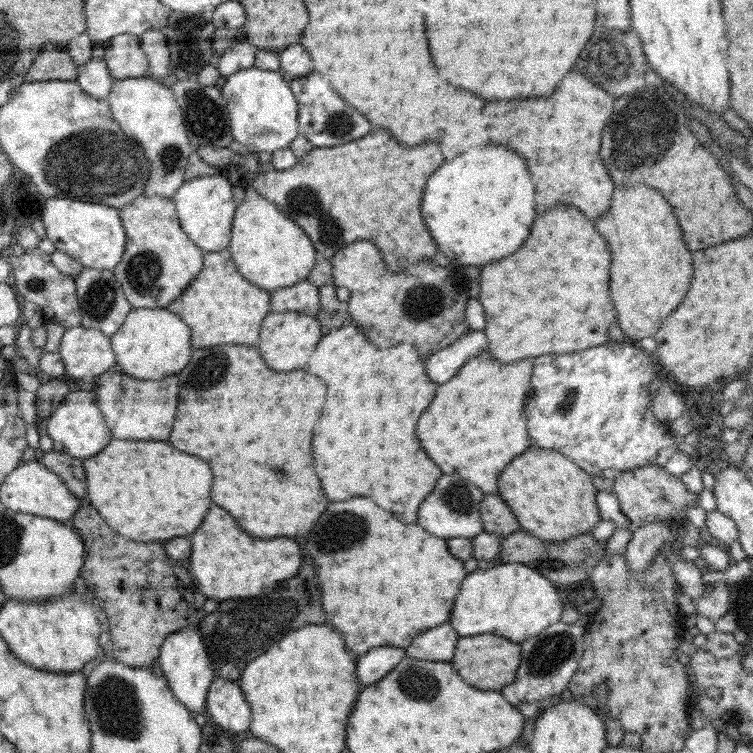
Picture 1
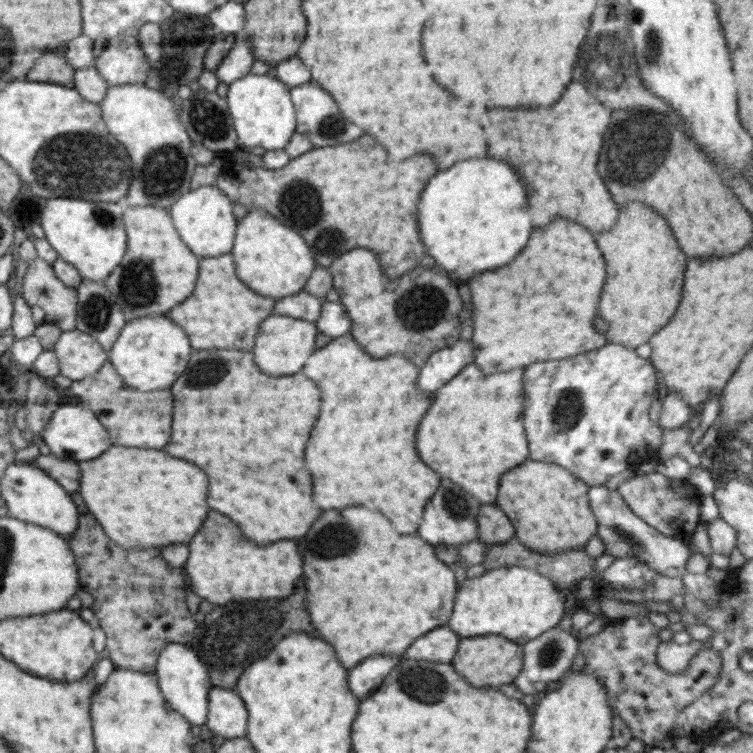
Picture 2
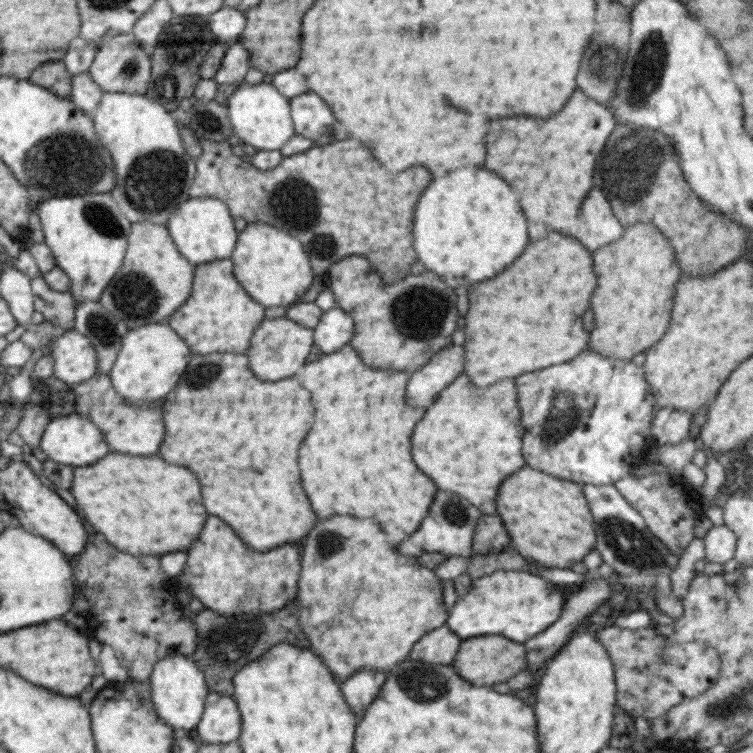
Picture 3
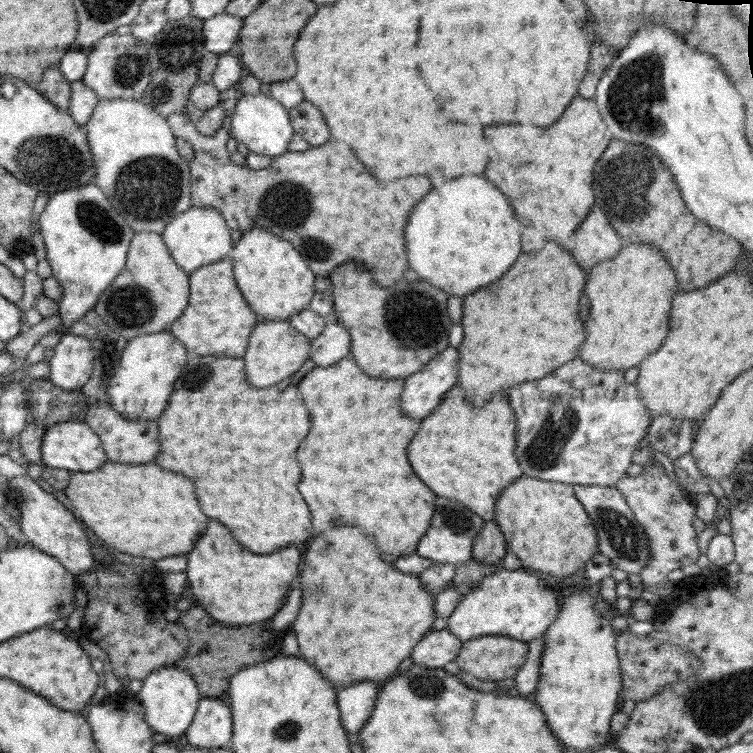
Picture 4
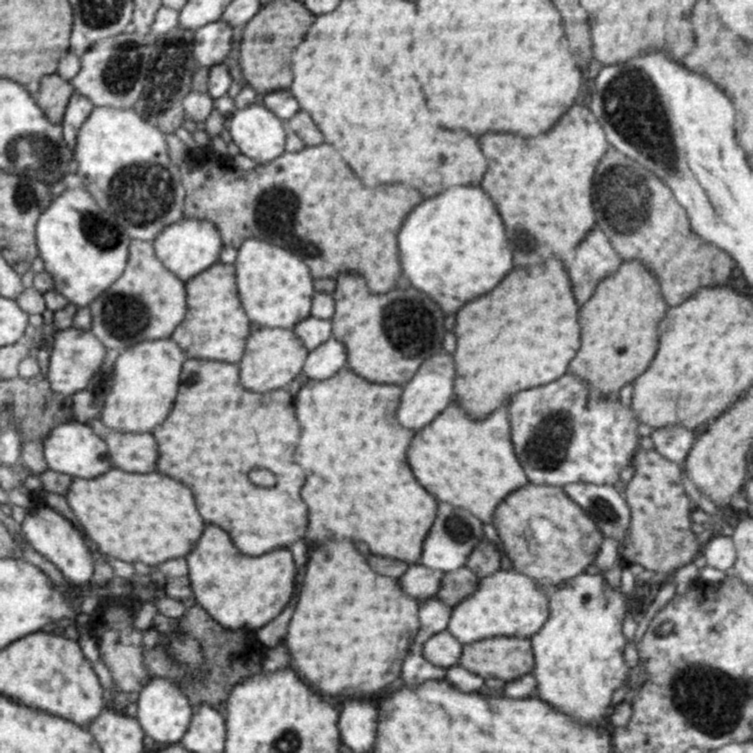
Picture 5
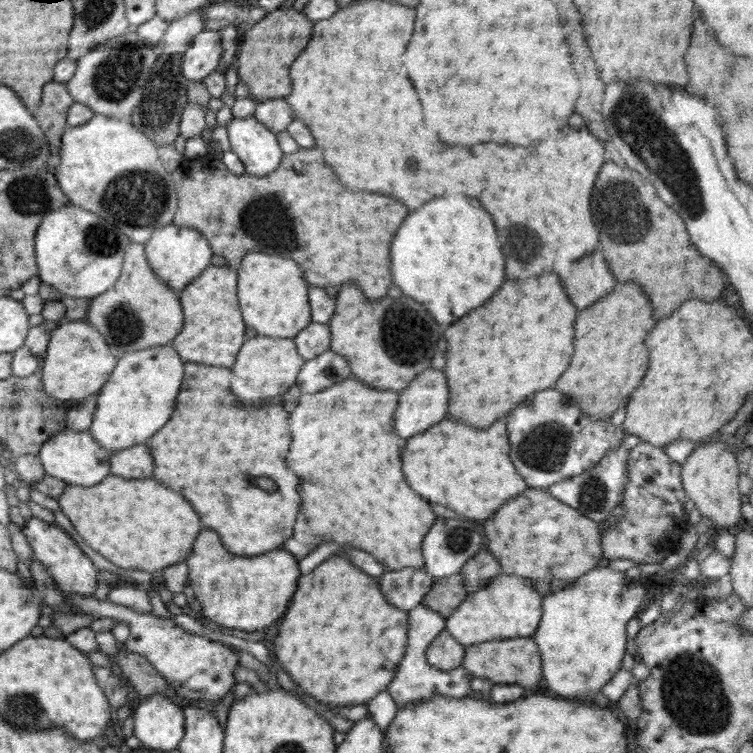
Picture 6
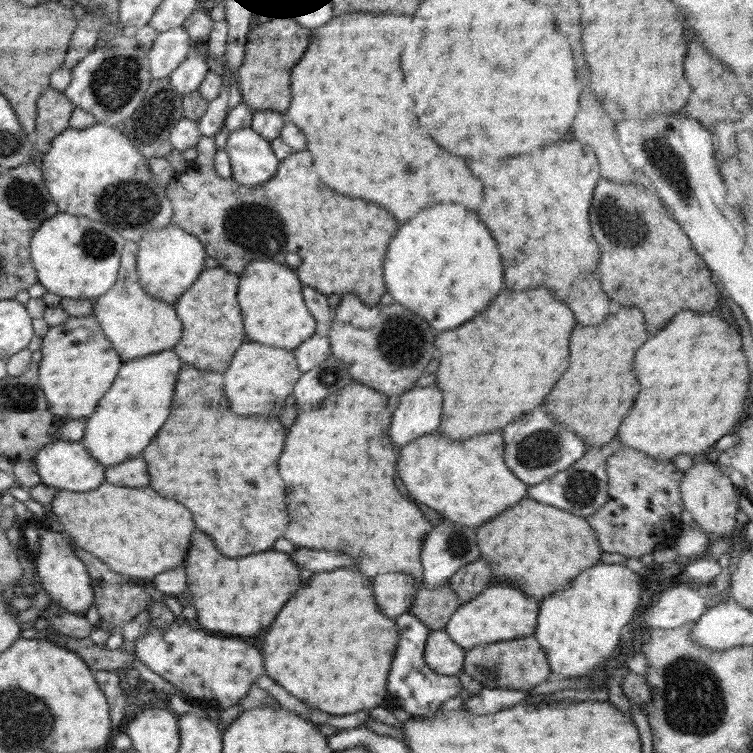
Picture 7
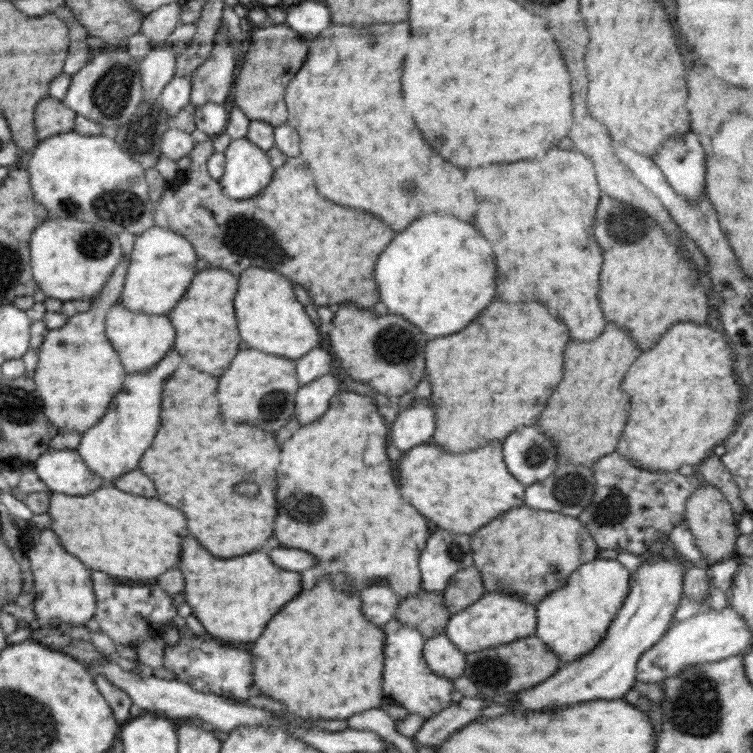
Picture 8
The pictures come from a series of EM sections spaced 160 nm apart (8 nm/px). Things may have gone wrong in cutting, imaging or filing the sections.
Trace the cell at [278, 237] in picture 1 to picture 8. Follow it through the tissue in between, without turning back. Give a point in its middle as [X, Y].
[269, 318]

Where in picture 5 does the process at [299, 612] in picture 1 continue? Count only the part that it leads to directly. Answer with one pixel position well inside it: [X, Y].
[230, 658]

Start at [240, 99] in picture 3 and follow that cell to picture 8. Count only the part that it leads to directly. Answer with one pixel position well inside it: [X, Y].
[248, 169]

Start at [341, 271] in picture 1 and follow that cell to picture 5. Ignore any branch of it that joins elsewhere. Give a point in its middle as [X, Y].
[387, 337]

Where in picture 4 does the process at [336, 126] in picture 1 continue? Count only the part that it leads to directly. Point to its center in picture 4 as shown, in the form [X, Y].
[308, 121]

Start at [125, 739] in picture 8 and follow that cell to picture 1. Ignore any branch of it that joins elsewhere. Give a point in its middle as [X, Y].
[184, 660]

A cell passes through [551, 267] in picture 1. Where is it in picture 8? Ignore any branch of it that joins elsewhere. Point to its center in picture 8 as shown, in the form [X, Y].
[495, 376]

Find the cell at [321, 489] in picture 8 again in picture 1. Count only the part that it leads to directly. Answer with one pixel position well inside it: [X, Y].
[365, 444]

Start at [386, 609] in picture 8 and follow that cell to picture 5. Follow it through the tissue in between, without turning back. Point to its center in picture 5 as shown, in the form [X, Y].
[421, 582]

